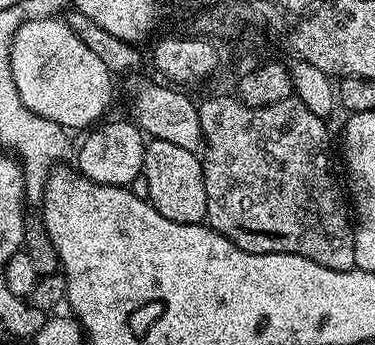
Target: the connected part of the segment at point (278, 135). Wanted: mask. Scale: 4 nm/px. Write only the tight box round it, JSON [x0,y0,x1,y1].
[198,94,356,270]

